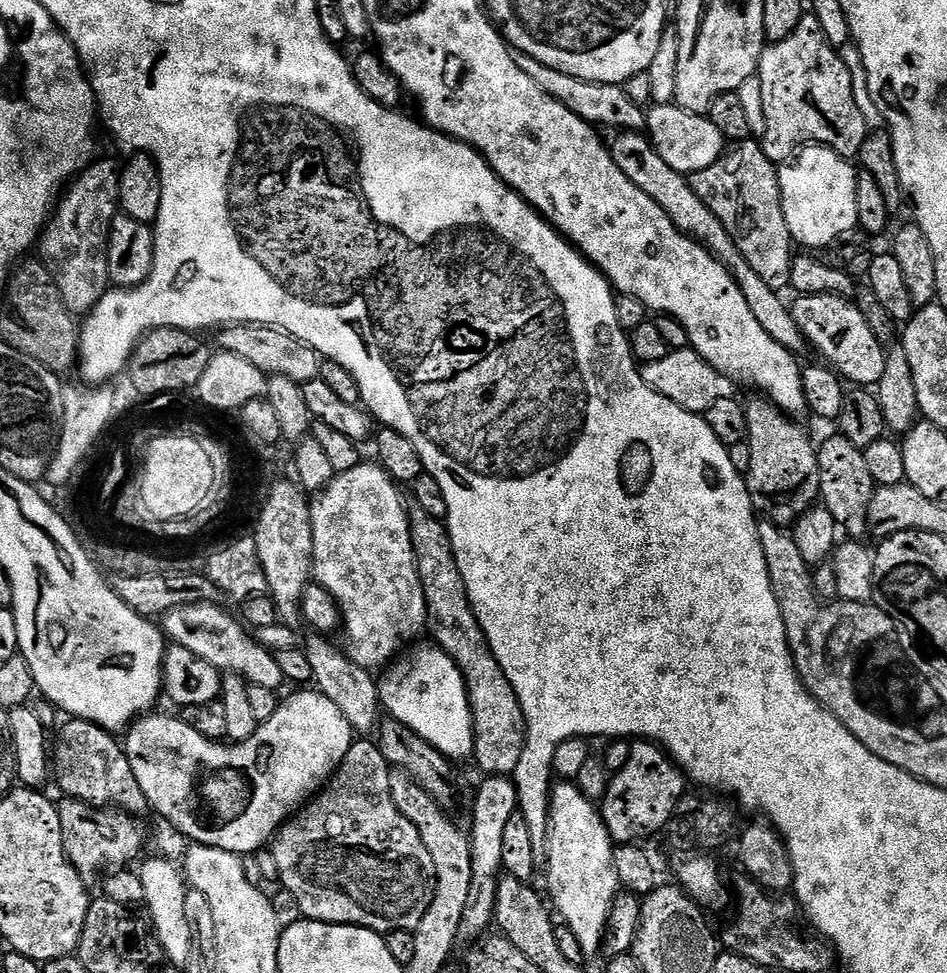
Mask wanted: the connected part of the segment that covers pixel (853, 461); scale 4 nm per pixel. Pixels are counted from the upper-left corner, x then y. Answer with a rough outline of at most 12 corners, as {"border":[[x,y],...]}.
{"border":[[843,434],[819,445],[820,495],[852,538],[870,529],[877,482]]}

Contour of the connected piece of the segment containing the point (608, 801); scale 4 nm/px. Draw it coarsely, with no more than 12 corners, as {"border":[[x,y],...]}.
{"border":[[633,744],[602,801],[617,845],[658,835],[686,796],[663,747]]}

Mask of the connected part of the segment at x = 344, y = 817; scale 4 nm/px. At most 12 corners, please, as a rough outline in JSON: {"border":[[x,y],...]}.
{"border":[[379,743],[271,841],[305,917],[407,932],[436,897]]}

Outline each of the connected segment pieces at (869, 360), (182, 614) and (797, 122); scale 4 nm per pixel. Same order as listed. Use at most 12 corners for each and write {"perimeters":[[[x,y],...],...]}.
{"perimeters":[[[809,292],[794,319],[845,381],[879,385],[885,345],[844,294]],[[207,600],[163,616],[173,645],[249,685],[285,687],[276,652]],[[822,22],[765,47],[773,157],[868,139],[858,89]]]}

